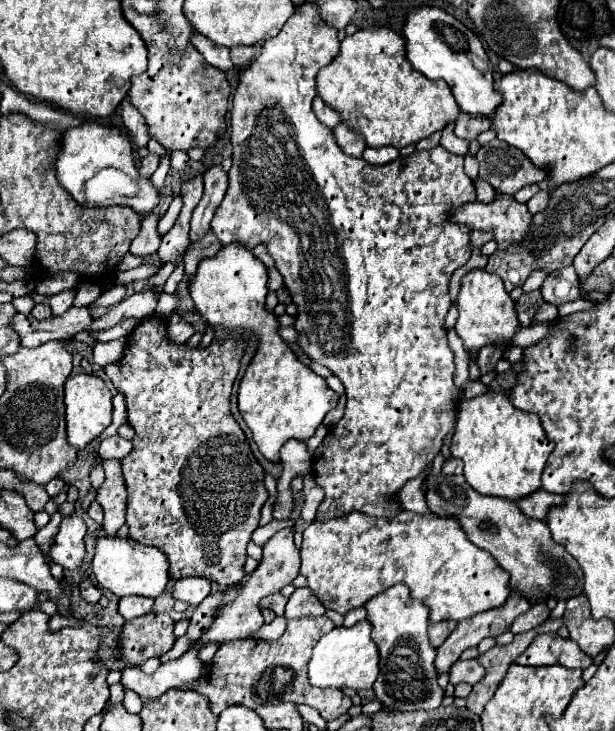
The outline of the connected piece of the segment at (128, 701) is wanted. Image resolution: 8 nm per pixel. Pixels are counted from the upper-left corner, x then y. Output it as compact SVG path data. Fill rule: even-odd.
M127 688L125 689L123 705L128 712L133 714L139 714L143 706L143 704L141 704L140 697L134 691Z

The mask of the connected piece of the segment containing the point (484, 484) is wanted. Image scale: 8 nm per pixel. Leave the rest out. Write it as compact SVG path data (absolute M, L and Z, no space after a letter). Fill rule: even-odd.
M505 390L485 392L483 396L459 402L459 418L451 438L451 456L463 460L463 474L477 492L519 500L539 490L541 472L551 452L553 442L547 440L539 416L515 408Z

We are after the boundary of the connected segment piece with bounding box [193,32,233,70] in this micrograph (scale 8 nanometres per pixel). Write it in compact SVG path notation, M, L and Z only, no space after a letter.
M199 32L193 34L193 44L197 46L197 50L205 56L205 60L219 68L219 70L231 70L233 68L233 62L231 62L231 54L229 54L229 48L225 46L215 46L209 38L201 36Z

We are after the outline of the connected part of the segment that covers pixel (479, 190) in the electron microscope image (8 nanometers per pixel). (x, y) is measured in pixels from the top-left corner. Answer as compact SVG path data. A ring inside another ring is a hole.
M474 181L476 197L479 202L492 202L495 199L496 192L487 181Z

